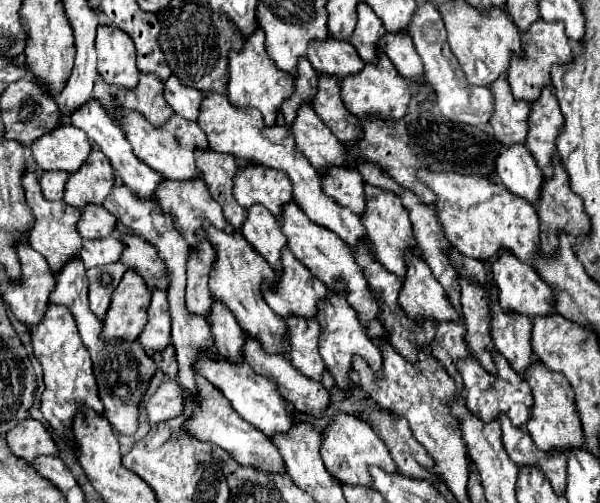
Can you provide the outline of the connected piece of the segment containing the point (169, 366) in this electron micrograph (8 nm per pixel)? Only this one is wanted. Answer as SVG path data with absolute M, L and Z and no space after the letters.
M170 345L166 351L158 353L158 355L152 355L154 361L158 363L158 369L168 375L170 379L176 379L178 377L178 363L176 363L176 353L174 353L174 347Z

